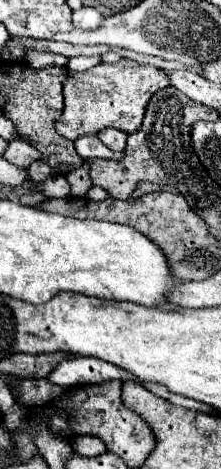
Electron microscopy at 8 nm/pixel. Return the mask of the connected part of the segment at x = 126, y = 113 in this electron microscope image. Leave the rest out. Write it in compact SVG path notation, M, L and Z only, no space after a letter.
M119 61L115 65L99 63L87 71L69 71L63 79L65 109L63 117L57 121L57 131L75 141L85 135L99 135L103 129L113 127L125 133L133 133L141 127L145 107L153 93L167 87L169 81L165 73L153 65L137 65L135 61Z

